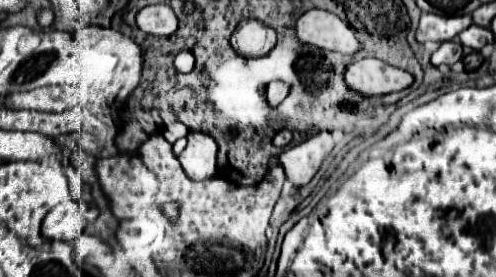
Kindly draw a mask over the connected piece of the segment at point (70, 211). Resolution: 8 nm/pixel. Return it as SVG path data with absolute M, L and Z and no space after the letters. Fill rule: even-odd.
M67 199L45 215L41 223L41 235L49 241L73 243L83 233L83 227L85 219L81 215L81 203Z

